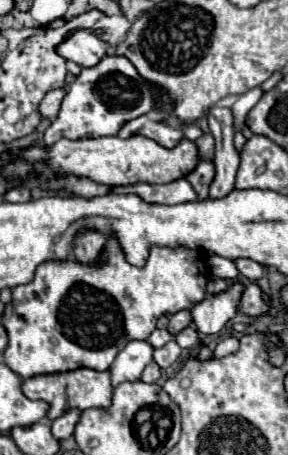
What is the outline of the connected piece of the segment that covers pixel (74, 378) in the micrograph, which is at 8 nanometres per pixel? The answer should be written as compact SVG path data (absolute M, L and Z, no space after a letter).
M76 369L76 371L66 371L66 373L56 373L56 375L38 375L32 379L22 381L22 393L28 399L42 399L50 405L48 409L48 419L56 419L68 409L92 409L92 407L108 407L112 403L112 385L110 385L110 373L98 373L92 369Z

